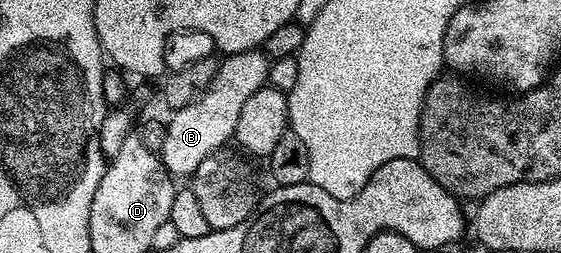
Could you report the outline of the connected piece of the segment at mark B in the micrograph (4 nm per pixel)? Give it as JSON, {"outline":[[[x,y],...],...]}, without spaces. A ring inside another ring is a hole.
{"outline":[[[262,51],[233,52],[219,60],[219,69],[213,82],[199,99],[189,106],[178,109],[171,121],[166,121],[164,144],[161,151],[163,167],[172,177],[195,175],[197,166],[209,158],[209,154],[220,151],[232,143],[237,130],[237,118],[241,106],[269,80],[269,60]],[[228,143],[228,144],[227,144]]]}

